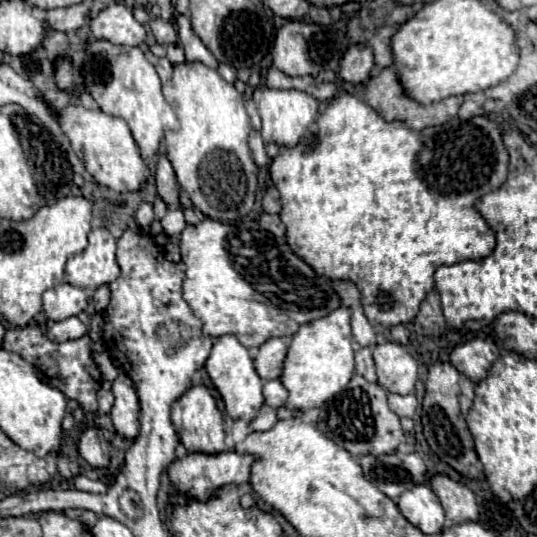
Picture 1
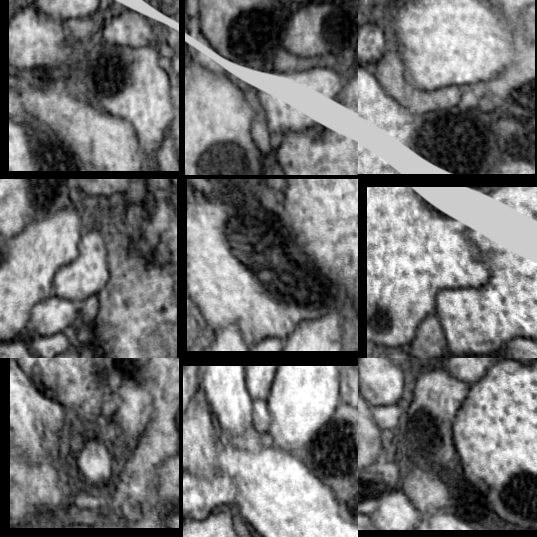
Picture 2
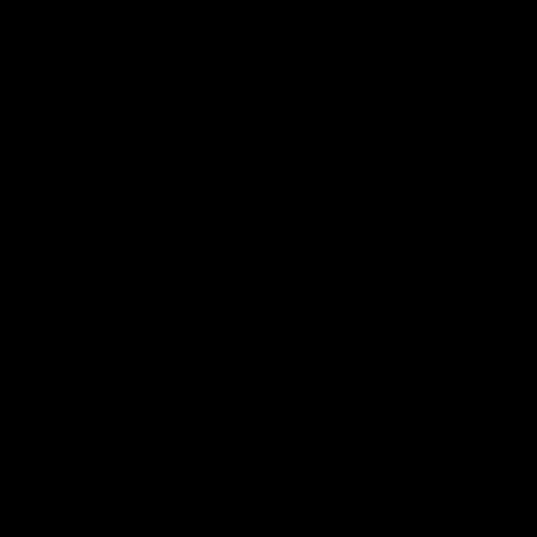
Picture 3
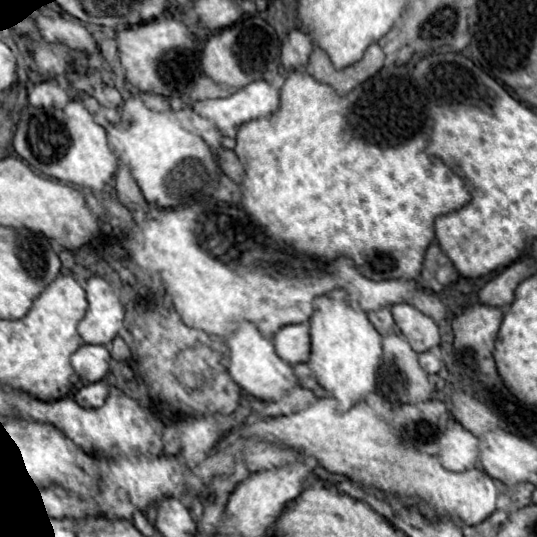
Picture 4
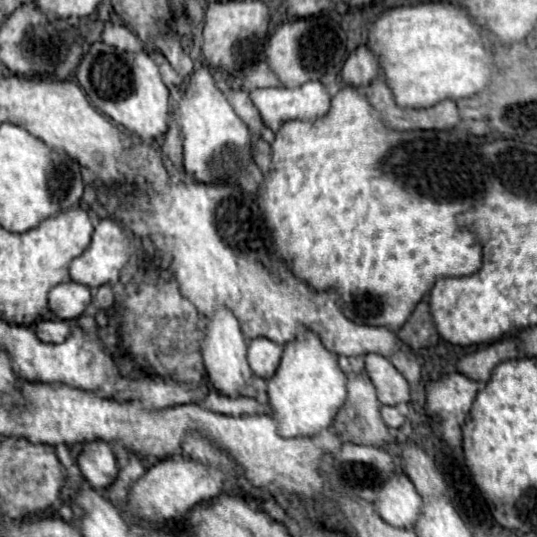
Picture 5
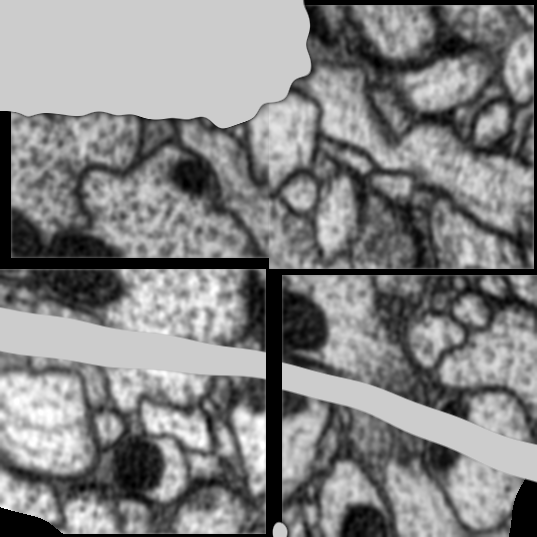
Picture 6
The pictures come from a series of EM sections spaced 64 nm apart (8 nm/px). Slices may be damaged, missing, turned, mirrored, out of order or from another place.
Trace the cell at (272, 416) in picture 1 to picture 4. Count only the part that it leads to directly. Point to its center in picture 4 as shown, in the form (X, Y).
(300, 399)

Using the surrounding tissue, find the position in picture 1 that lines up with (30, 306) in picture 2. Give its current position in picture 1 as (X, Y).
(44, 292)

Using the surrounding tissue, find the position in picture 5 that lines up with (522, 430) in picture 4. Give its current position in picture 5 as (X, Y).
(469, 516)

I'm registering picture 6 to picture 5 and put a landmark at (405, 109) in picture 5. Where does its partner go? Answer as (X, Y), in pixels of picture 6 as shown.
(76, 373)

